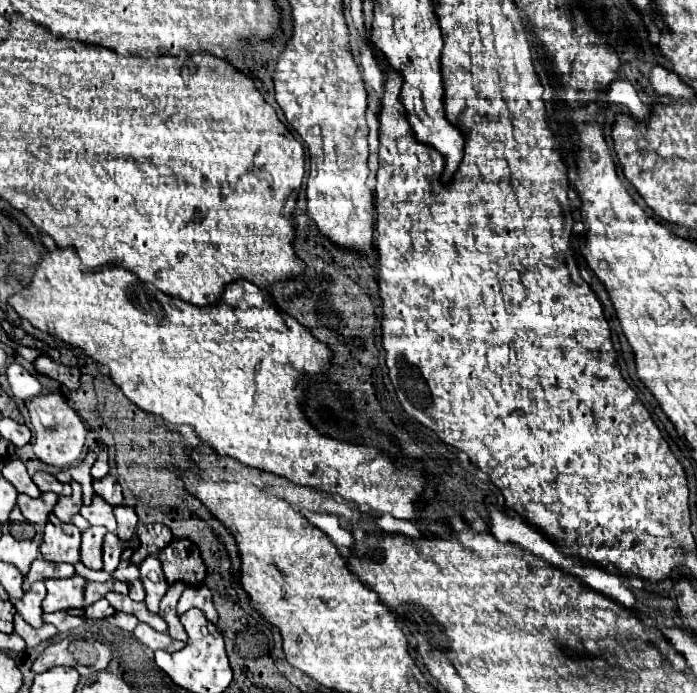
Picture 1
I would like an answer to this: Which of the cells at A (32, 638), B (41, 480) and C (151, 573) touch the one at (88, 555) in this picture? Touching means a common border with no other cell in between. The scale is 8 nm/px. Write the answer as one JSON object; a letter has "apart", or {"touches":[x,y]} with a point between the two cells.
{"A":"apart","B":"apart","C":"apart"}

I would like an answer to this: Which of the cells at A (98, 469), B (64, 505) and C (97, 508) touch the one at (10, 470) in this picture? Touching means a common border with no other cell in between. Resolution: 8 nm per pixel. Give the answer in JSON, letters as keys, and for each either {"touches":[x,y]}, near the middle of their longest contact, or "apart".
{"A":"apart","B":"apart","C":"apart"}

